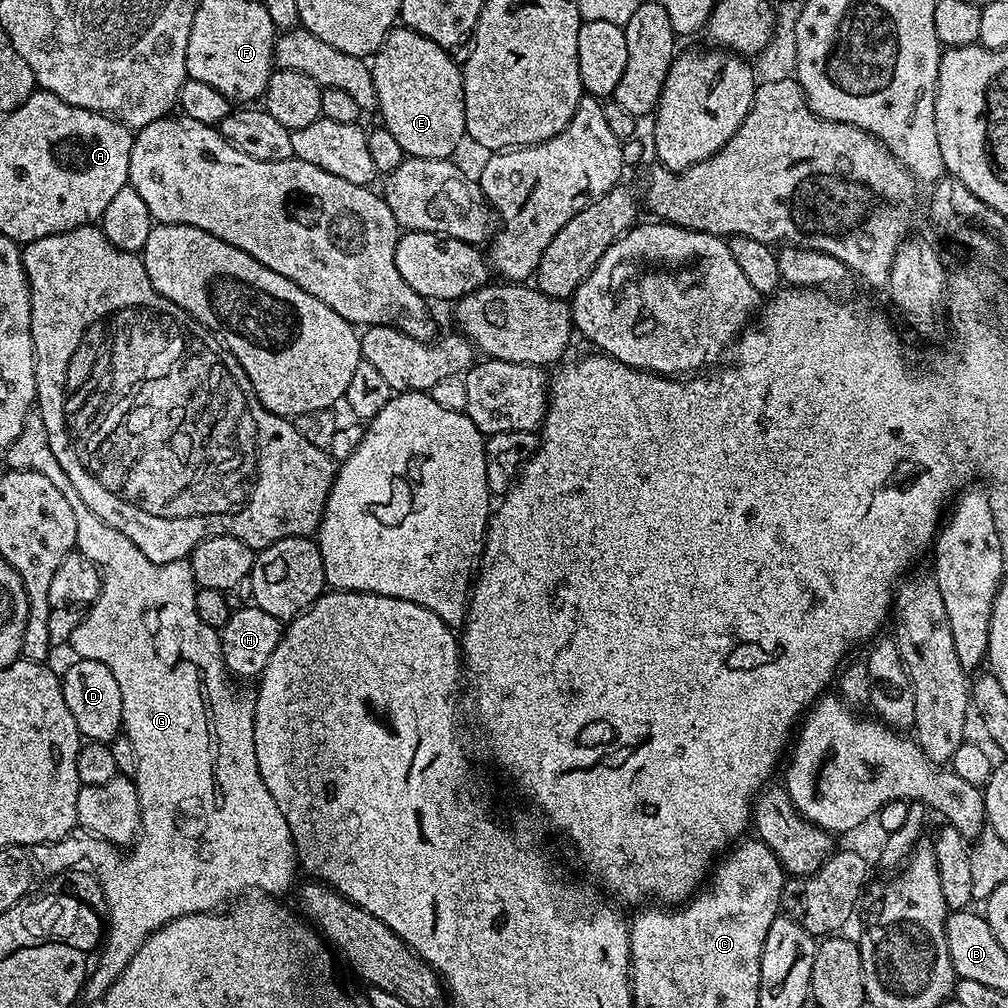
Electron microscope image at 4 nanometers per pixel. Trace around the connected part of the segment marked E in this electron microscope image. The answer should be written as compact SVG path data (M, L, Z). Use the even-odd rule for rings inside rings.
M403 26L393 28L383 46L371 57L378 116L384 119L381 120L382 126L390 130L390 134L394 134L394 139L398 141L398 146L402 146L405 157L447 160L459 146L460 139L465 139L464 73L461 65L452 60L455 59L446 50L442 50L438 42L430 42L430 38Z

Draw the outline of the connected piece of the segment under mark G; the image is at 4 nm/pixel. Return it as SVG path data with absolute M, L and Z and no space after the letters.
M33 410L28 415L22 426L22 434L18 434L18 438L10 446L11 452L11 467L13 469L46 474L46 478L50 478L50 482L54 482L54 486L58 486L58 490L62 490L66 502L70 505L70 510L74 510L74 523L78 526L75 551L86 557L100 573L100 593L96 601L81 615L78 626L74 626L74 634L70 634L67 647L72 648L73 653L71 655L73 657L102 662L108 667L110 674L114 674L114 678L118 681L118 690L122 693L122 718L124 719L122 728L130 738L130 742L134 746L134 754L138 757L138 766L136 767L134 779L138 802L140 803L140 833L131 845L130 851L132 853L129 856L123 856L120 853L123 851L117 845L105 840L97 840L92 833L83 830L74 830L58 842L37 844L31 849L33 856L31 856L31 859L39 871L41 868L44 872L59 874L75 869L77 866L87 866L94 873L100 889L104 892L104 902L108 905L109 915L106 921L106 935L102 940L102 951L99 953L101 956L97 955L95 957L94 967L88 981L84 983L82 993L85 1001L98 1000L103 997L104 991L119 978L122 970L128 965L130 958L142 946L145 938L152 932L159 930L164 924L169 924L174 918L194 914L195 912L215 912L221 906L243 897L240 895L243 892L250 891L251 888L261 888L264 891L261 893L264 894L282 891L291 882L292 875L298 872L296 847L292 841L290 826L286 826L286 818L282 818L282 810L278 810L278 802L274 802L274 798L270 798L270 790L266 790L266 782L262 782L262 774L258 770L258 758L254 754L254 730L252 729L251 719L224 720L227 716L242 711L244 704L242 701L236 700L236 692L232 689L231 682L233 683L233 681L230 679L228 669L224 666L224 655L220 649L220 638L217 629L206 626L206 622L202 622L202 618L198 618L198 610L194 610L197 586L191 563L188 560L175 560L165 564L150 562L150 558L146 558L146 554L142 554L142 550L138 550L138 546L134 546L134 542L130 542L130 538L126 538L126 534L122 534L122 530L114 530L114 526L102 522L102 518L98 518L98 514L94 514L94 510L90 510L90 506L86 506L86 502L82 502L82 498L78 498L78 490L74 490L74 486L70 486L70 478L66 478L66 470L62 470L62 466L58 466L58 458L54 458L54 450L50 450L46 426L42 422L39 411Z

